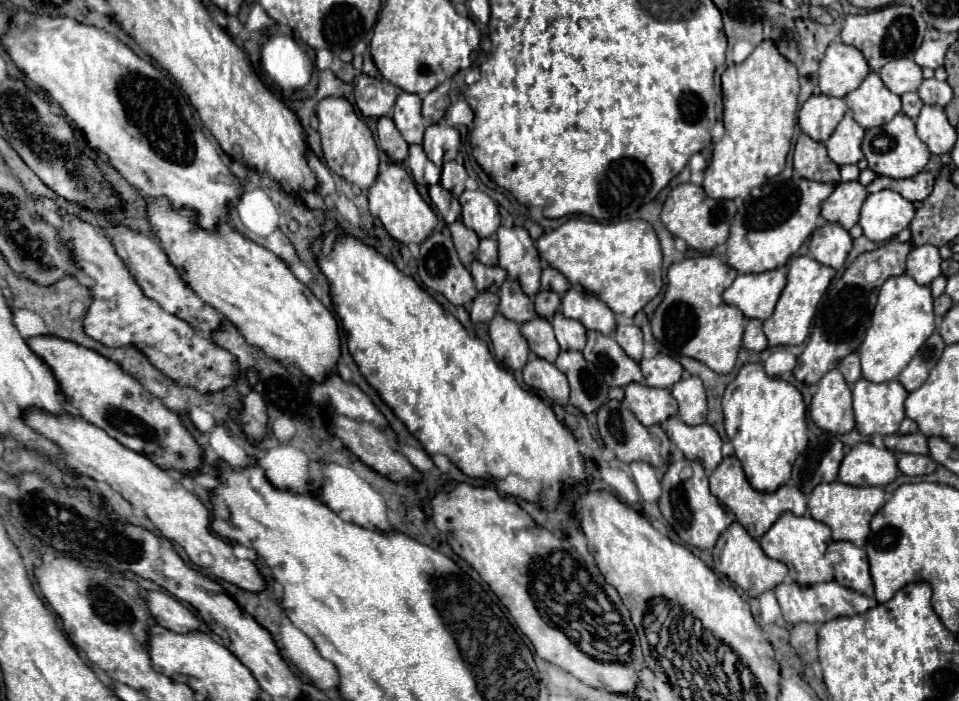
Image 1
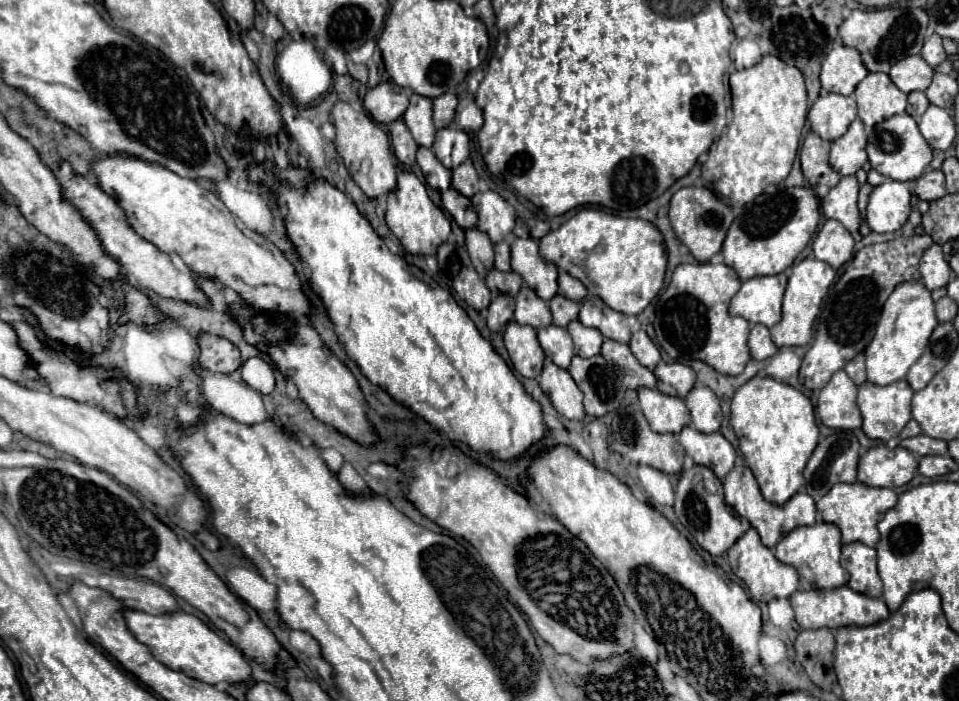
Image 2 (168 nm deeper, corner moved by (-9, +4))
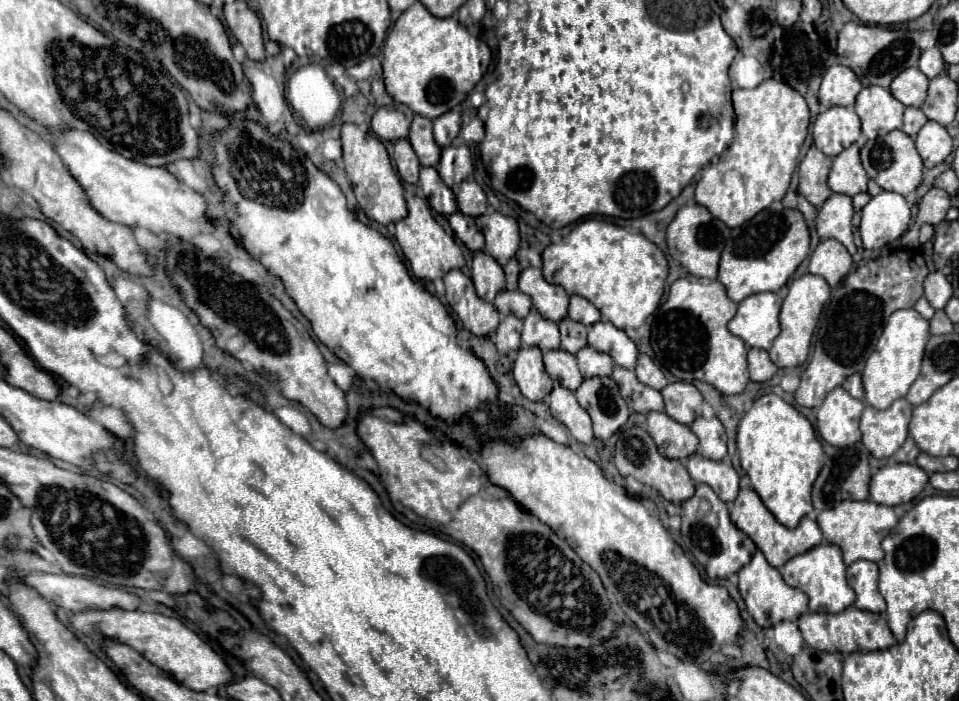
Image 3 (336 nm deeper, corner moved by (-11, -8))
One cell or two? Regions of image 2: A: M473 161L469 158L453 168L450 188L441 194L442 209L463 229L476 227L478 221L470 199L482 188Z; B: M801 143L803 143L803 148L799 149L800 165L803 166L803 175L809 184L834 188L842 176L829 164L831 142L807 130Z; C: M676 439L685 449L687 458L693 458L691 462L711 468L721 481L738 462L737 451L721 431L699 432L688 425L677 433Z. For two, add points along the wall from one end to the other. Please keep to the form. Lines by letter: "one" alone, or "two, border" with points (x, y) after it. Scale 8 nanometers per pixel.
A: two, border (450, 187), (460, 193), (470, 198)
B: one
C: one

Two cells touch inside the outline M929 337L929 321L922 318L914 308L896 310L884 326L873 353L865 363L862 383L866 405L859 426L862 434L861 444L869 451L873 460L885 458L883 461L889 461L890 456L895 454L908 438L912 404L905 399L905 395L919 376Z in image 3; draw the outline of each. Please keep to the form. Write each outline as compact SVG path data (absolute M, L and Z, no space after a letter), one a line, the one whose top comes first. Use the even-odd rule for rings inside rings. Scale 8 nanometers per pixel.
M914 308L893 312L862 373L866 405L877 410L886 410L895 400L905 398L911 384L919 376L929 337L929 321L922 318Z
M905 398L895 400L886 410L877 410L865 405L859 421L862 434L862 446L867 449L871 458L885 458L895 454L905 439L912 418L912 404Z

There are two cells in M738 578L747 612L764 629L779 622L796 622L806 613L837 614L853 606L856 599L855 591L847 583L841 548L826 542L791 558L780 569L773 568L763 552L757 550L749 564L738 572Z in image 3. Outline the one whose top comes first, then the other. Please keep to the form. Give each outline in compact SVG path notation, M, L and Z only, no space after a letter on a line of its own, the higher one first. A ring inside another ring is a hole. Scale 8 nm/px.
M824 542L808 552L798 554L782 566L780 571L788 586L797 588L808 596L808 613L837 614L854 605L856 594L847 583L842 550L834 544Z
M760 550L755 551L749 564L741 568L738 578L739 592L747 606L747 612L756 624L764 629L770 629L779 622L796 622L801 615L808 613L808 596L803 591L788 586L781 576L780 569L773 568Z

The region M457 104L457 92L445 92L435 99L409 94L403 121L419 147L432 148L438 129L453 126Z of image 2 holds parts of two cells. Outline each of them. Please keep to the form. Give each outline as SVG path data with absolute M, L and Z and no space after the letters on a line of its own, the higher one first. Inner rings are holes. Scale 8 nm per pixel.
M445 92L432 99L432 117L437 129L453 126L457 104L457 92Z
M409 94L409 105L403 113L403 121L419 147L432 148L438 131L432 117L432 99Z

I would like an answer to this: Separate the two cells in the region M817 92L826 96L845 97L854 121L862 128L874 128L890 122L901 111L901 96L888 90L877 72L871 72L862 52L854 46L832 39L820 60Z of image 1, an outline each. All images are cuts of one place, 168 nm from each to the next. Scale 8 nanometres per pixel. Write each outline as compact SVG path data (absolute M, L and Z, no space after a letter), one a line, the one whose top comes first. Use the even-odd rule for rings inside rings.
M832 39L820 60L817 92L826 96L846 97L862 84L870 72L858 48Z
M870 72L845 100L854 121L865 129L882 126L901 111L901 96L888 90L877 72Z

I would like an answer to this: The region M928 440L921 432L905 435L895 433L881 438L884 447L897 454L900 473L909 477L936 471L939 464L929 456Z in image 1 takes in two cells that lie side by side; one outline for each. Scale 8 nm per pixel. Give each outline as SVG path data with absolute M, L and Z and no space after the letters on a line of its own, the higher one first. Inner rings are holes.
M921 432L915 434L890 434L881 438L881 442L887 450L900 454L921 454L929 455L929 438Z
M900 454L897 455L898 469L907 476L924 476L936 471L939 464L929 455Z

